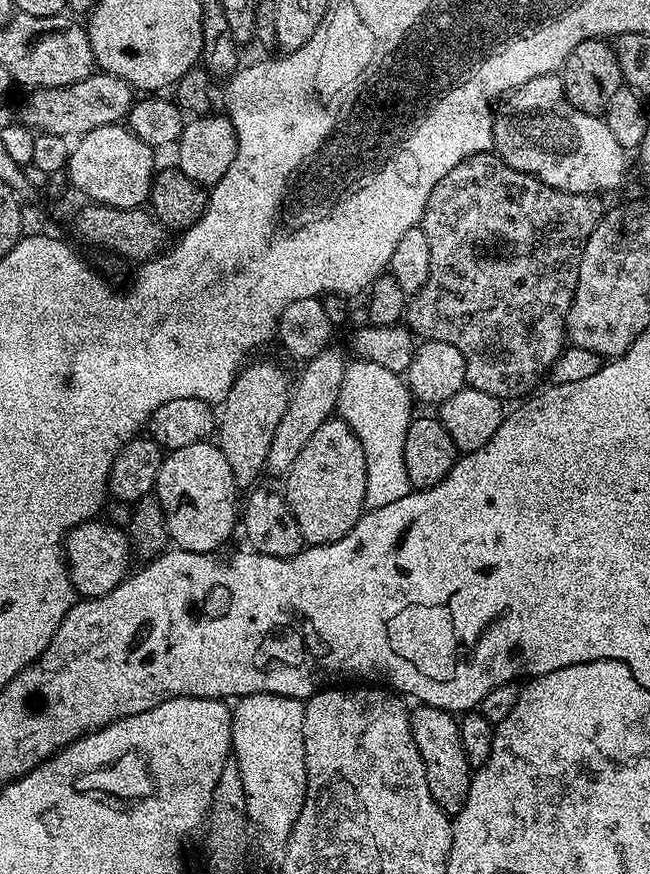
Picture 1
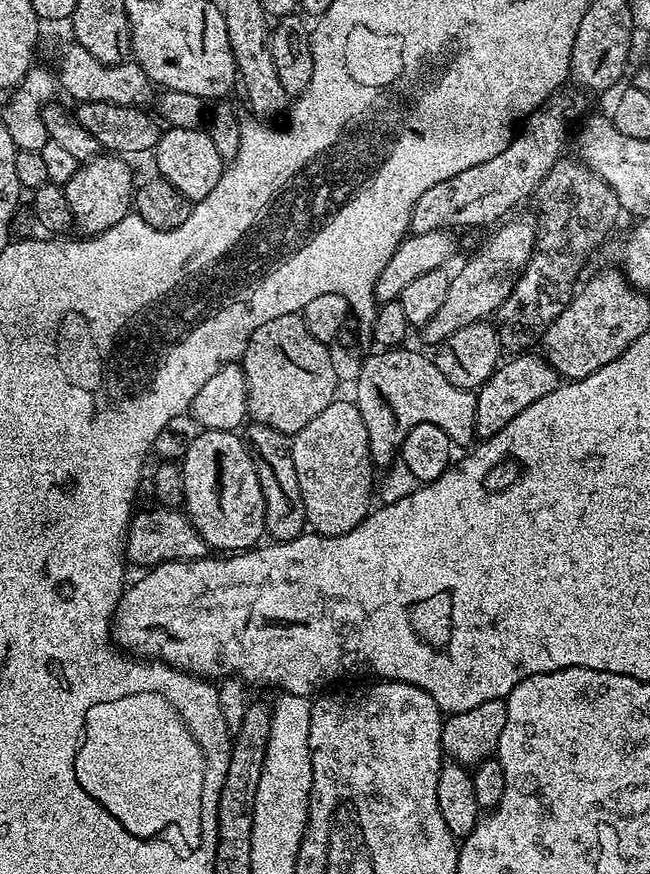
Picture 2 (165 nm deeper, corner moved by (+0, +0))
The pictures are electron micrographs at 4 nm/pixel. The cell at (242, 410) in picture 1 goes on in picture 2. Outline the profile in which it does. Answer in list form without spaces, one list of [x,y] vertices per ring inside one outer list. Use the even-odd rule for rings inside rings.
[[[297,313],[282,314],[282,318],[258,326],[242,357],[244,376],[248,379],[249,417],[291,438],[306,422],[322,414],[338,396],[336,364],[328,351],[329,345],[318,342]]]

